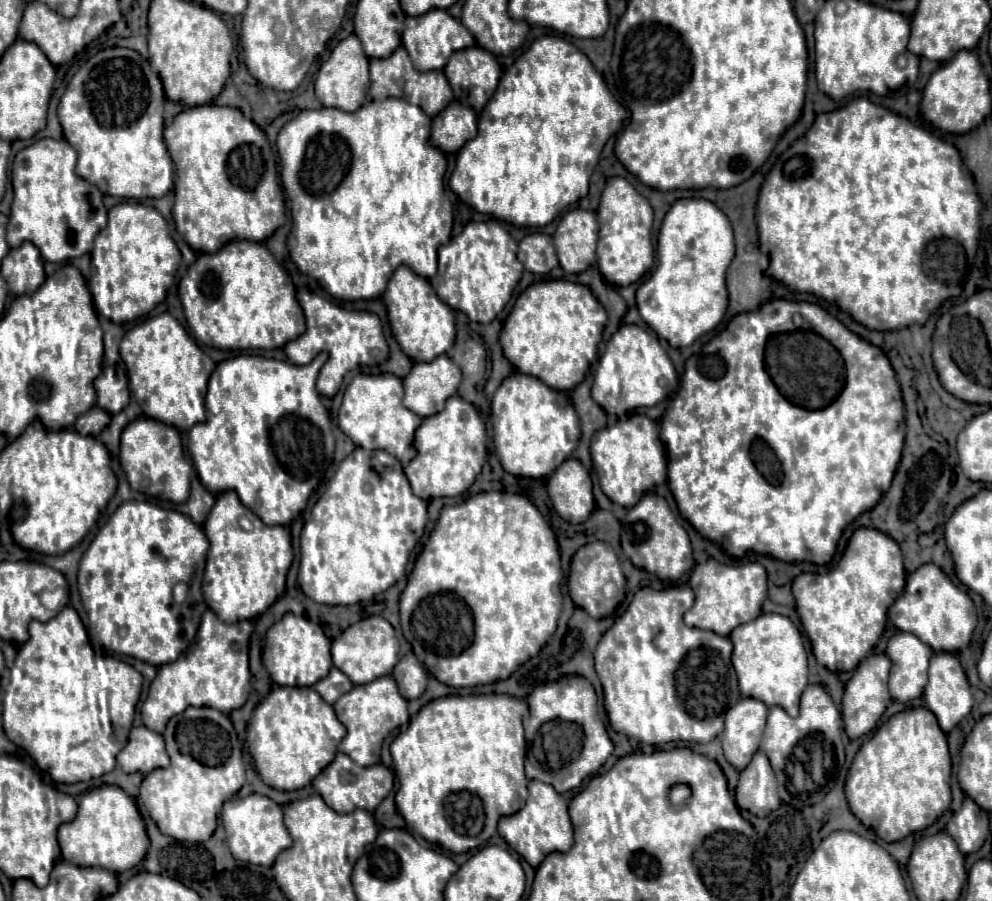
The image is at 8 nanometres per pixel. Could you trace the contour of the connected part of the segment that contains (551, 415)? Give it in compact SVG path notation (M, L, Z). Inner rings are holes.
M522 372L502 380L492 398L494 446L506 472L522 478L544 478L572 456L580 438L580 420L566 392L548 388Z

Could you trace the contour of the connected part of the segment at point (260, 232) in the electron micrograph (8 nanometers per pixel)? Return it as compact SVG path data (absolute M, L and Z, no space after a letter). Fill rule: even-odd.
M204 104L186 108L164 128L164 142L176 168L174 180L174 222L178 234L196 252L218 252L232 240L264 242L284 224L284 190L278 180L274 154L266 134L238 108Z

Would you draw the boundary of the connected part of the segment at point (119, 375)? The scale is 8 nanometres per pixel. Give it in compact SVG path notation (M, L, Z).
M104 366L98 380L94 380L98 392L98 406L110 414L118 414L130 400L128 378L122 366Z

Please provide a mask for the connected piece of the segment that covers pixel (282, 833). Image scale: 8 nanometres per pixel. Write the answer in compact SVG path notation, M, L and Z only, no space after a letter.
M250 794L246 798L232 798L224 802L222 808L222 824L226 830L226 842L236 860L260 864L260 866L272 866L276 856L290 848L290 834L286 832L286 826L282 822L282 808L260 794Z

